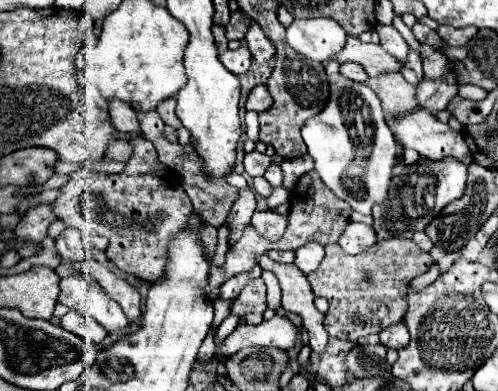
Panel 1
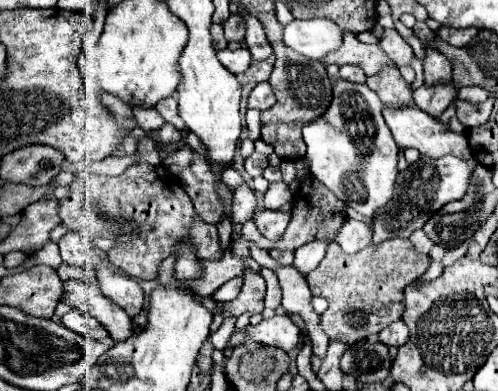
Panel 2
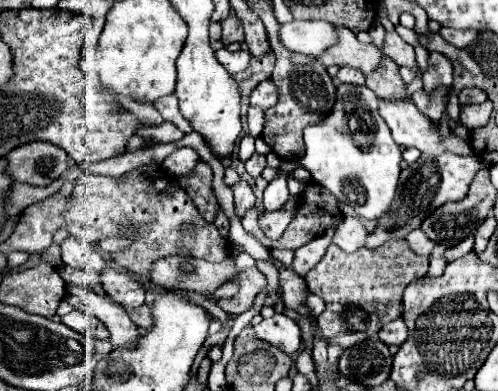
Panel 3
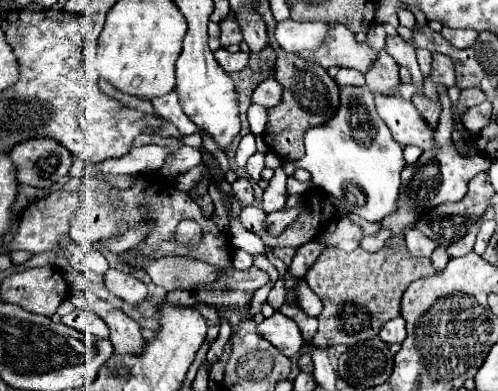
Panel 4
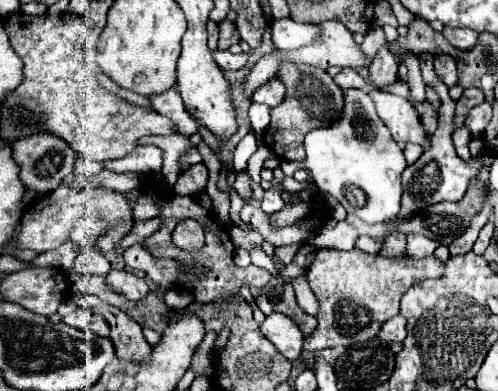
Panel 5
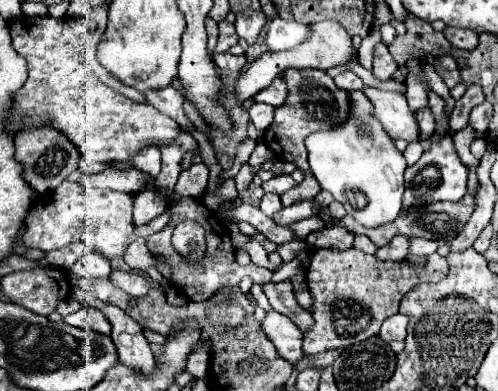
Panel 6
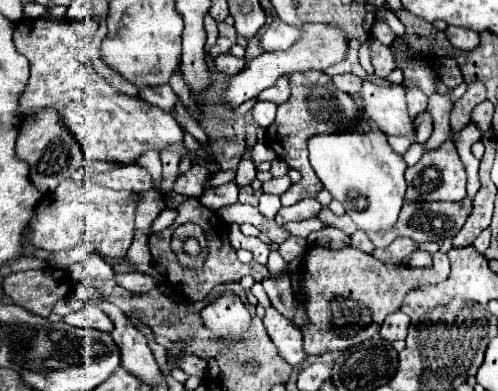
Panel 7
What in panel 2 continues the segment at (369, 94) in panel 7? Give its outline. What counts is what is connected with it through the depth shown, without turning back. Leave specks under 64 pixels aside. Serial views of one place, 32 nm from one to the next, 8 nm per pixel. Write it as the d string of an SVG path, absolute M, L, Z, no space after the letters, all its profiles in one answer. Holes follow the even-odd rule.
M416 106L400 108L400 110L384 108L384 120L386 120L388 128L392 130L392 136L394 136L396 144L400 148L416 148L422 156L428 156L428 158L442 158L446 154L454 154L454 156L458 156L462 160L472 158L468 142L466 142L466 138L462 134L452 132L446 124L442 124L440 120L428 116L428 112L422 112Z

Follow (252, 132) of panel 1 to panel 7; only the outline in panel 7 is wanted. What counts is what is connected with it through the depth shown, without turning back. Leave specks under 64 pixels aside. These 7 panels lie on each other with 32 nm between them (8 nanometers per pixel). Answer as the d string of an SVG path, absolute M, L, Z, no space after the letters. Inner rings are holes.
M256 102L254 108L252 108L252 116L254 116L256 126L268 128L268 124L272 124L272 120L276 116L276 104L272 104L272 102Z

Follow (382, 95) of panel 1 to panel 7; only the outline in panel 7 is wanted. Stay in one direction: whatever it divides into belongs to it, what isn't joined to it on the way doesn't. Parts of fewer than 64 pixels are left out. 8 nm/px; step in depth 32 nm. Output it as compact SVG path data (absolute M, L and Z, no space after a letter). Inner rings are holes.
M372 42L372 46L370 46L370 56L372 56L374 74L380 76L380 78L388 78L388 74L396 68L394 56L392 56L390 48L384 46L384 44L380 44L380 42Z

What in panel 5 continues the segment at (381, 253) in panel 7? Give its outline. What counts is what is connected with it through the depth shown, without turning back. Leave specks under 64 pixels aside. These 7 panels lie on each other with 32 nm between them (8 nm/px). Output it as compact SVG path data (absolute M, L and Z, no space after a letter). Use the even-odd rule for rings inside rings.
M390 234L386 240L384 240L384 246L382 246L382 252L390 254L390 256L398 256L400 250L406 250L406 242L404 242L404 234Z

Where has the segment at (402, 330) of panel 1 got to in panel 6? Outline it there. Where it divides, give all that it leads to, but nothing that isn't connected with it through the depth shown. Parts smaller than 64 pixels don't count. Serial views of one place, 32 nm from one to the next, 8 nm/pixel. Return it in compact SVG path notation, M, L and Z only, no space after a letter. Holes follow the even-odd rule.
M394 314L388 320L384 320L382 330L380 330L380 338L384 342L392 342L392 340L404 340L406 338L406 324L408 318L404 314Z

